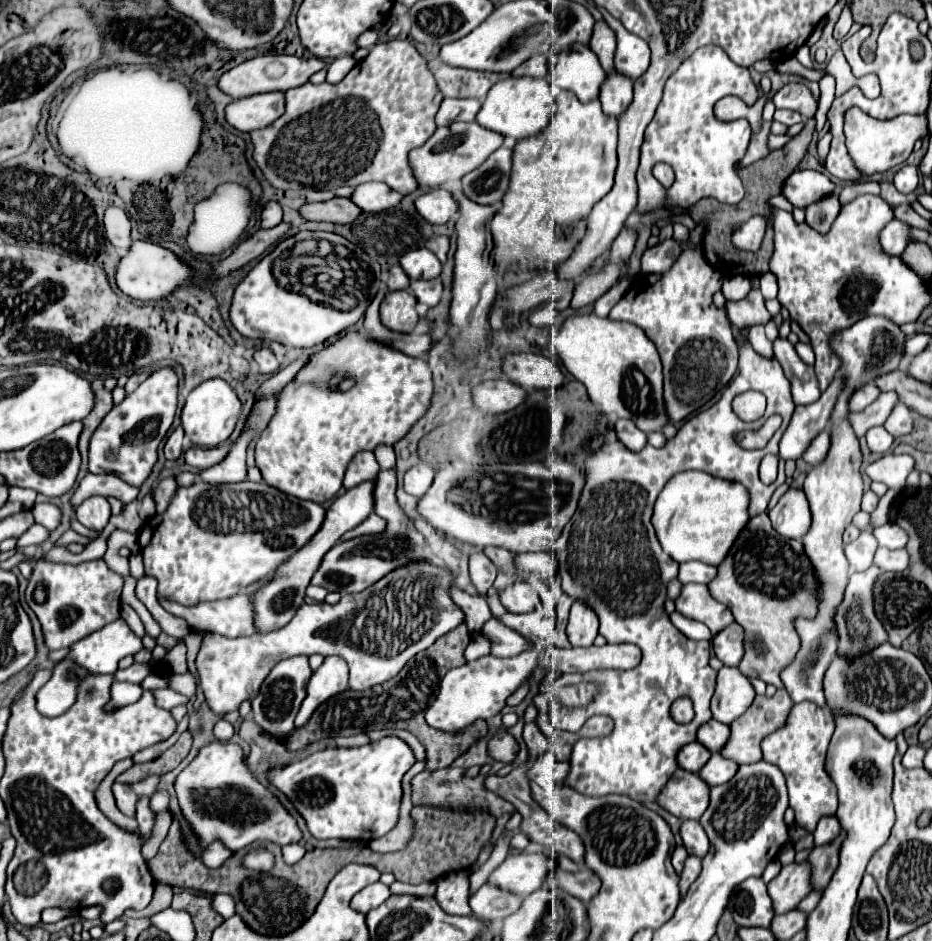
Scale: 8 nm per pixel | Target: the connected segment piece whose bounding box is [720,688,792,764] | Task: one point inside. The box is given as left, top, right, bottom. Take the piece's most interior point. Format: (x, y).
(765, 715)

